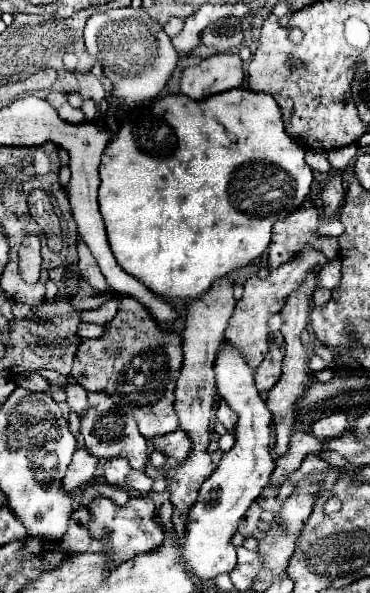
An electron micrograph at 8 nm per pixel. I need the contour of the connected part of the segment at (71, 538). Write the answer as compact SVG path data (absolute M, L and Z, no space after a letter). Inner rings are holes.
M78 508L72 514L72 524L62 540L62 546L66 548L66 552L76 554L76 552L102 552L104 550L104 542L94 540L90 536L88 522L90 522L90 514L86 508Z

